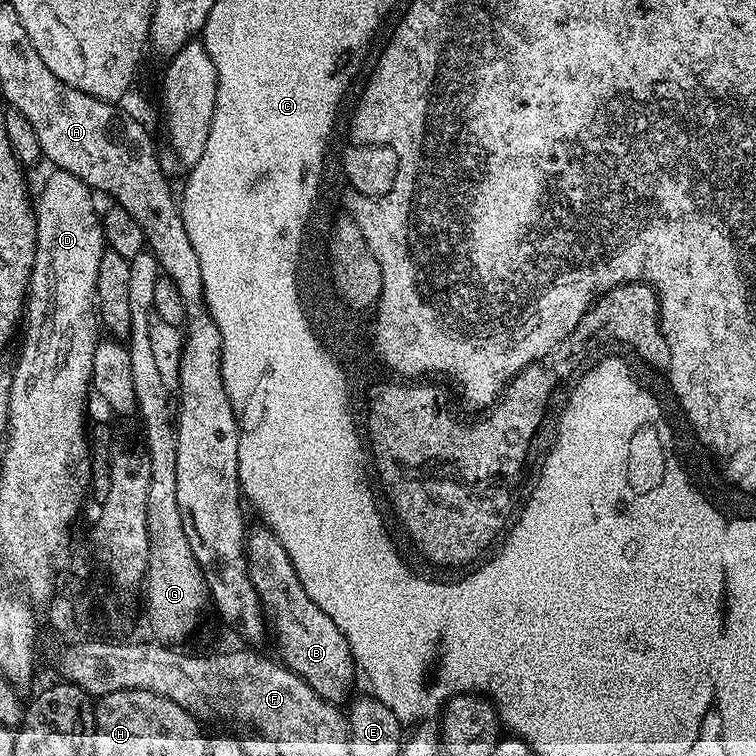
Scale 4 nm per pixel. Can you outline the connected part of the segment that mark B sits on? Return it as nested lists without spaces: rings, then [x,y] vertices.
[[[263,522],[257,523],[257,528],[249,527],[244,542],[244,553],[248,563],[250,582],[254,582],[254,590],[258,594],[260,604],[264,608],[267,627],[270,629],[270,640],[276,643],[275,655],[283,665],[305,680],[316,692],[344,692],[352,684],[352,679],[358,676],[358,665],[354,659],[354,649],[348,639],[342,634],[340,627],[329,618],[325,612],[306,594],[300,585],[294,564],[278,538]]]

